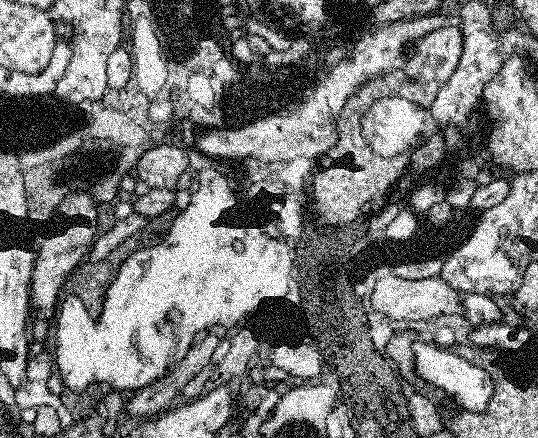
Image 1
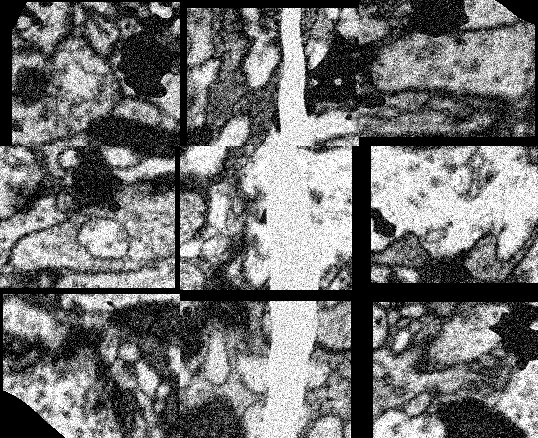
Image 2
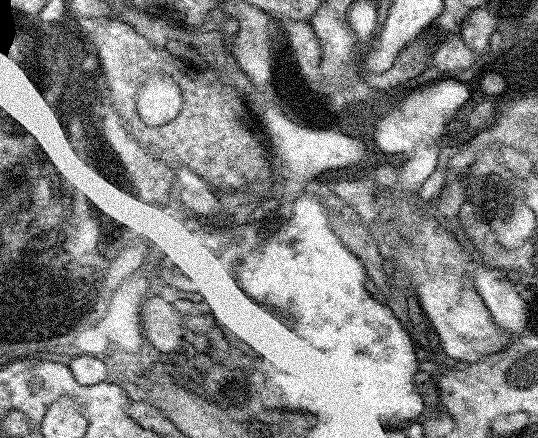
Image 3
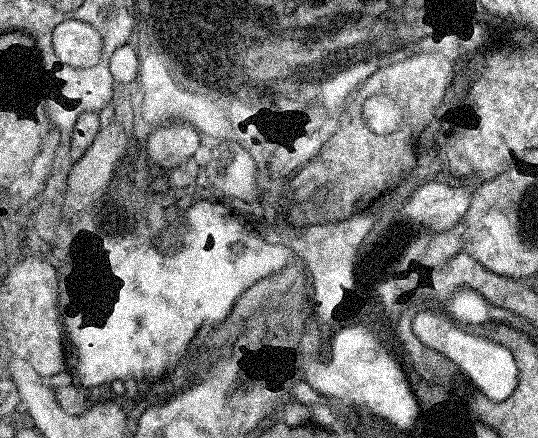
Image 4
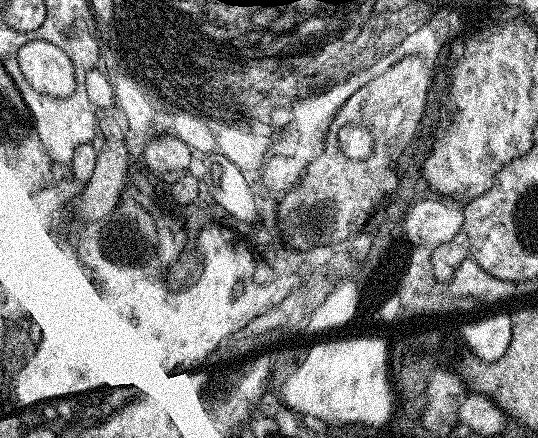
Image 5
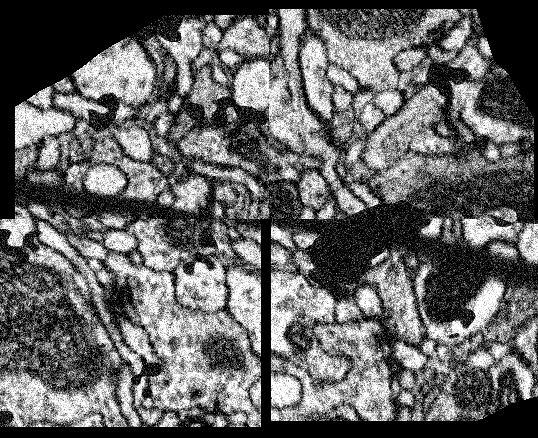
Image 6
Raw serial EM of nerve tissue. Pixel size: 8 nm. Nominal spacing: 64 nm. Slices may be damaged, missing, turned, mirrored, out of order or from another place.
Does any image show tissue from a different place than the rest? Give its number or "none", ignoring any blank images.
6

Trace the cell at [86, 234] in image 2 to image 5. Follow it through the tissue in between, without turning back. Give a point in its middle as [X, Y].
[357, 144]

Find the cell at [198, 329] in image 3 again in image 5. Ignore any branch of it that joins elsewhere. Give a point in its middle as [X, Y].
[183, 192]

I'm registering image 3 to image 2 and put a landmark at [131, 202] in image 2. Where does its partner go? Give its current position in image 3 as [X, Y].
[213, 105]

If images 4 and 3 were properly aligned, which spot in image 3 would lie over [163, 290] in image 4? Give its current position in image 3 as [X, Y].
[335, 325]

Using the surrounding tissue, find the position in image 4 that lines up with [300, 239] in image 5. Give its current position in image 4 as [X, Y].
[298, 217]

